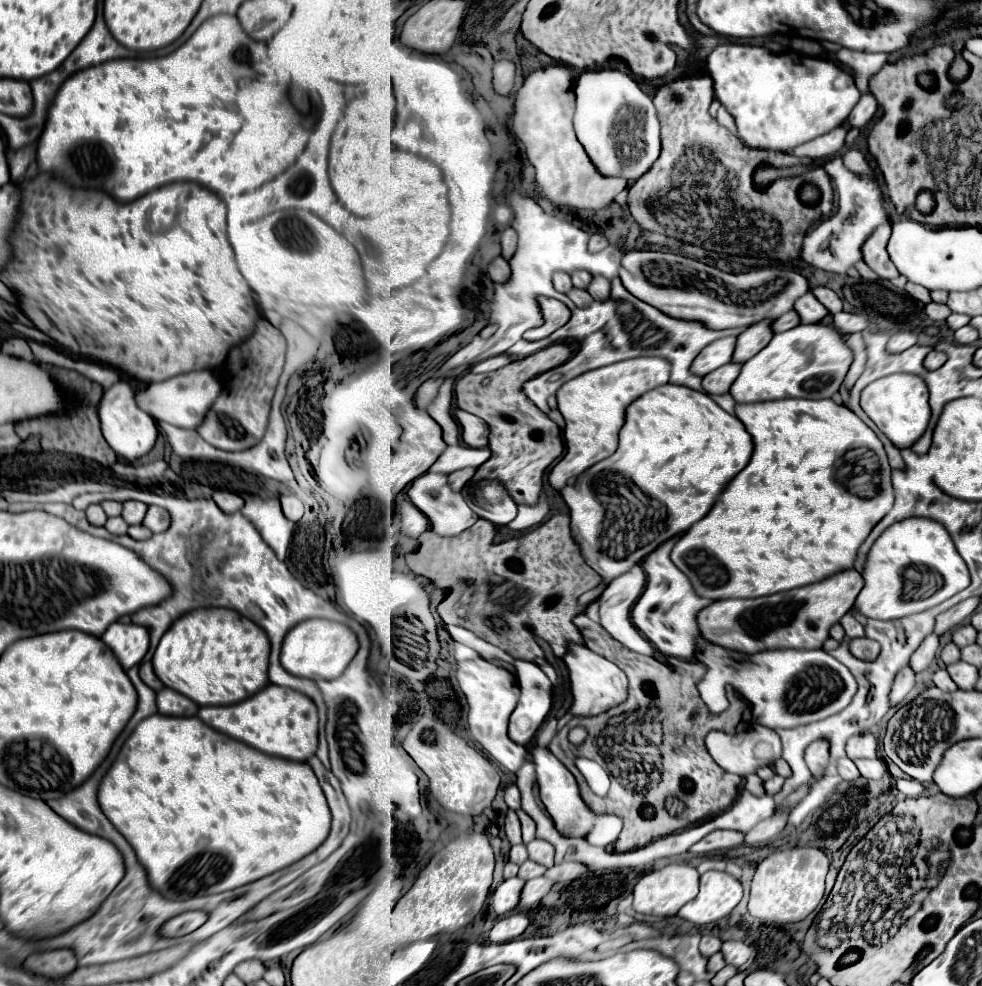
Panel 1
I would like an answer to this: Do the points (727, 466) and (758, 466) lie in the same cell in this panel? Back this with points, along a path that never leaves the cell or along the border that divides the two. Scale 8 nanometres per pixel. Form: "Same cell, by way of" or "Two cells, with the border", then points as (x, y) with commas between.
Two cells, with the border (714, 504), (726, 489), (726, 486), (734, 479), (734, 476), (737, 476), (748, 465), (752, 457), (753, 440), (745, 427)

